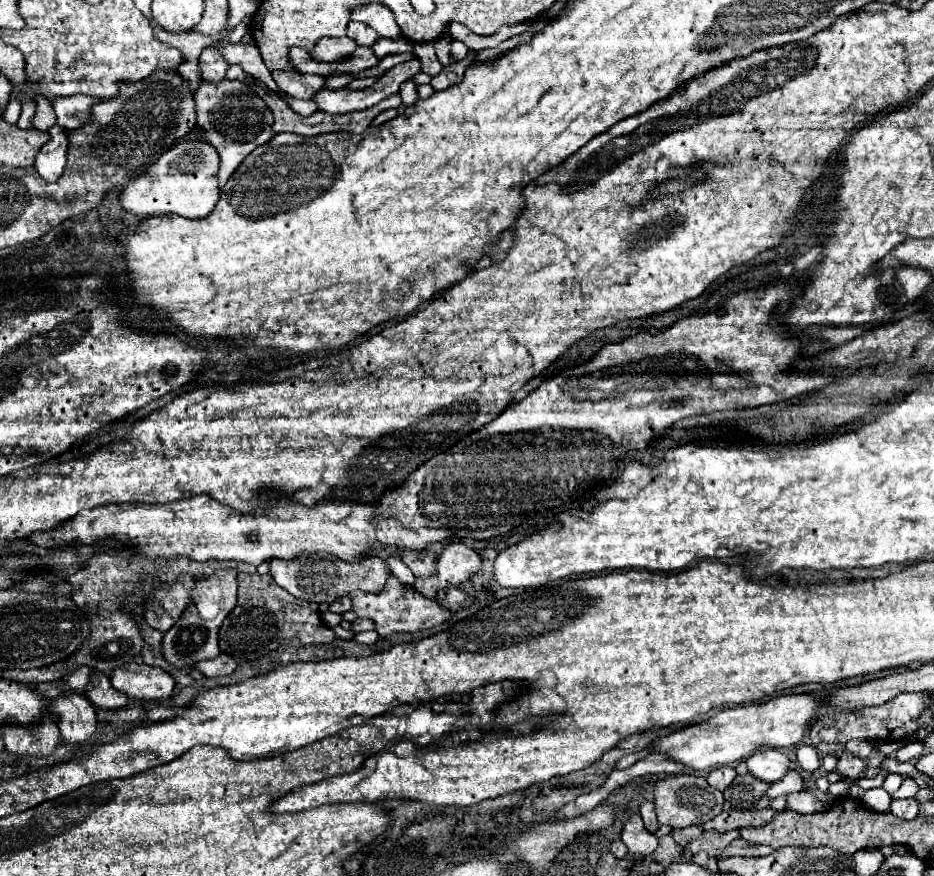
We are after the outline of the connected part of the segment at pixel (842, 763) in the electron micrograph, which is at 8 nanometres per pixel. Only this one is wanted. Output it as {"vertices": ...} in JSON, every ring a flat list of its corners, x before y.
{"vertices":[[844,752,844,754,840,754,838,756,838,772,842,774,842,776,846,776,846,778,860,778,862,776,862,772,866,770,868,766,866,766,866,762,864,760,860,760,858,756,852,756,852,754,848,754,848,752]]}

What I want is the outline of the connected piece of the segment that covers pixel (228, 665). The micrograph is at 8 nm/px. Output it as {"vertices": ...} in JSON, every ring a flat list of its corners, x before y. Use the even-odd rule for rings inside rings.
{"vertices":[[218,654,218,658,210,658,210,660,198,662,194,668,200,670,204,676,210,676,212,678,212,676,232,674,236,670,236,662,228,654]]}

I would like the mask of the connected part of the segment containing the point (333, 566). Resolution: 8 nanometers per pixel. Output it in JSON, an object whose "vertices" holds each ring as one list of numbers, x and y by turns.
{"vertices":[[308,554,308,558,296,558,296,562,284,562,284,558,272,558,268,566,278,586,288,590,296,598,316,602,316,604,320,602,332,604,334,600,354,590,380,592,388,578,388,566,380,556,364,558,360,566,348,566,348,562,340,562,340,558,332,558,332,554]]}

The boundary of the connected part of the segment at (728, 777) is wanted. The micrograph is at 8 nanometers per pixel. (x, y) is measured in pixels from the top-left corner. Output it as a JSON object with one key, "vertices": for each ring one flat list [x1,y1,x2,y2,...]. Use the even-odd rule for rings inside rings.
{"vertices":[[720,766,708,774,708,784,716,790,726,790,734,780,734,776,736,776,736,770,732,766]]}

